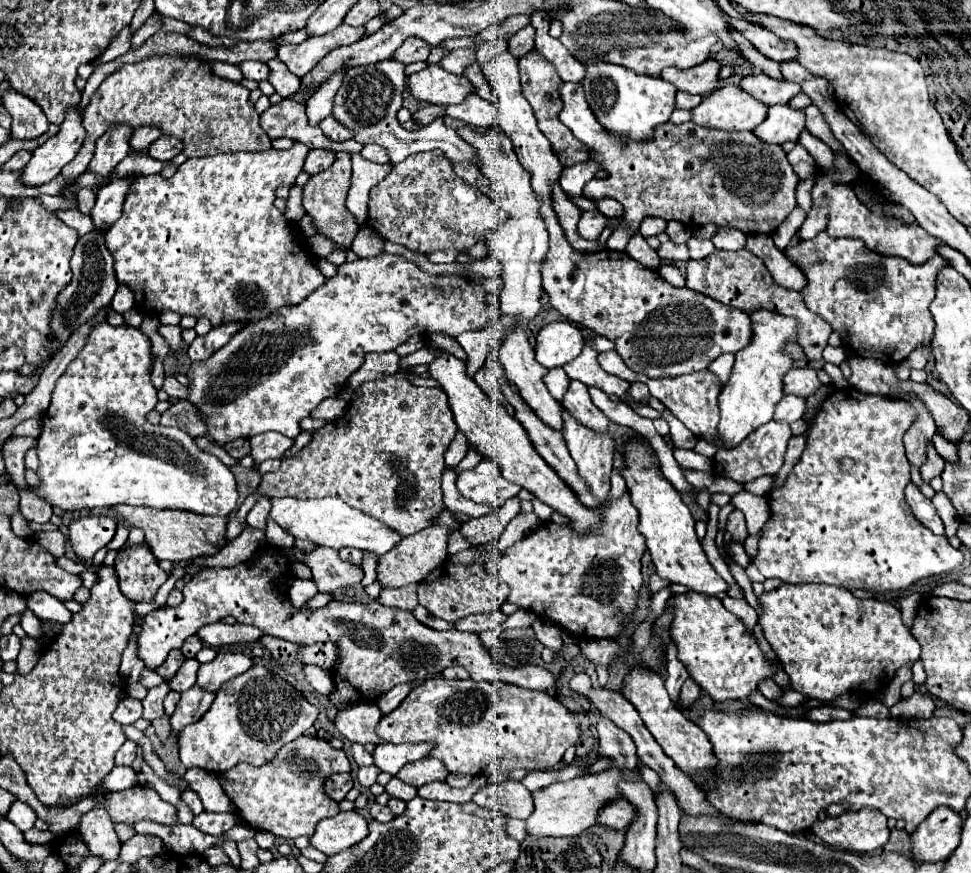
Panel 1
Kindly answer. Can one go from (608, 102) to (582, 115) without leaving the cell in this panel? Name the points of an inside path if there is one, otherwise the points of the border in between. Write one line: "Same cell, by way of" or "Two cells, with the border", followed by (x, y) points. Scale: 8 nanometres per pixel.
Two cells, with the border (580, 83), (584, 87), (586, 100), (590, 110), (595, 114), (596, 120), (604, 127), (604, 130), (608, 131), (608, 134), (623, 139)

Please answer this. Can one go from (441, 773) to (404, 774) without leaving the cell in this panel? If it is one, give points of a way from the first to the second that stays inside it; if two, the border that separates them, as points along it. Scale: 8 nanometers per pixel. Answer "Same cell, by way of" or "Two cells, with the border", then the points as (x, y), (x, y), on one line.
Same cell, by way of (422, 771)

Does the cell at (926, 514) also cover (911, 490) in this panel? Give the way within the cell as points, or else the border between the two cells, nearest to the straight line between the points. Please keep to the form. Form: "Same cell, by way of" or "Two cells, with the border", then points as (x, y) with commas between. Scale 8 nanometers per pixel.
Same cell, by way of (920, 508)

